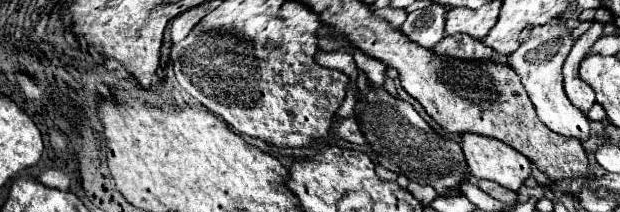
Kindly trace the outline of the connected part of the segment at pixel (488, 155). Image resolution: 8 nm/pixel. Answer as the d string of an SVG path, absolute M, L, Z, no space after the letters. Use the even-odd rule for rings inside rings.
M476 134L462 136L462 150L468 172L474 178L498 182L508 190L518 190L532 174L532 162L512 146Z

